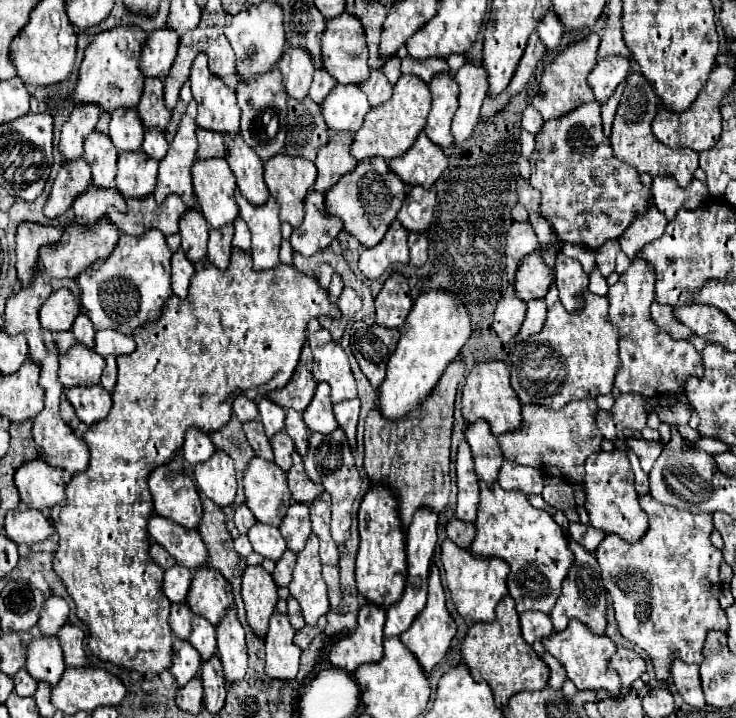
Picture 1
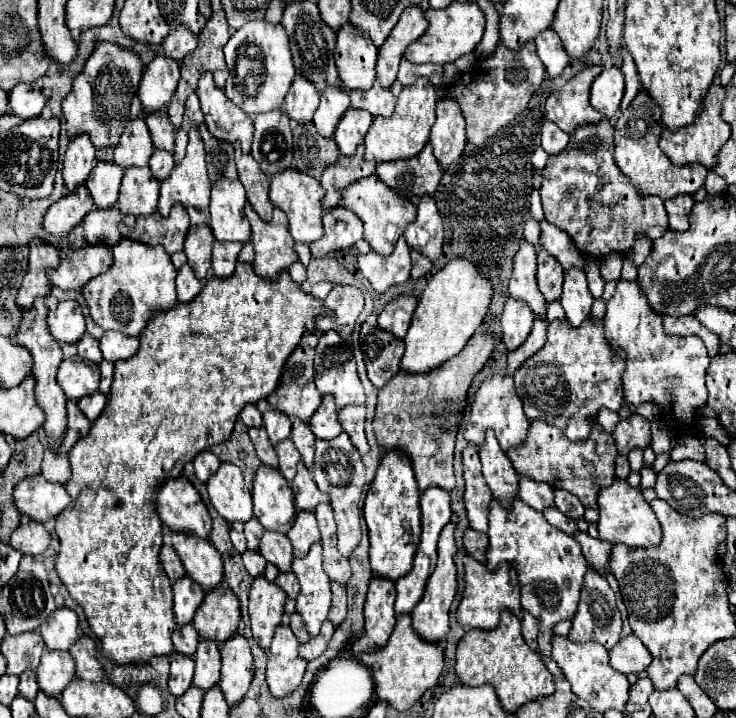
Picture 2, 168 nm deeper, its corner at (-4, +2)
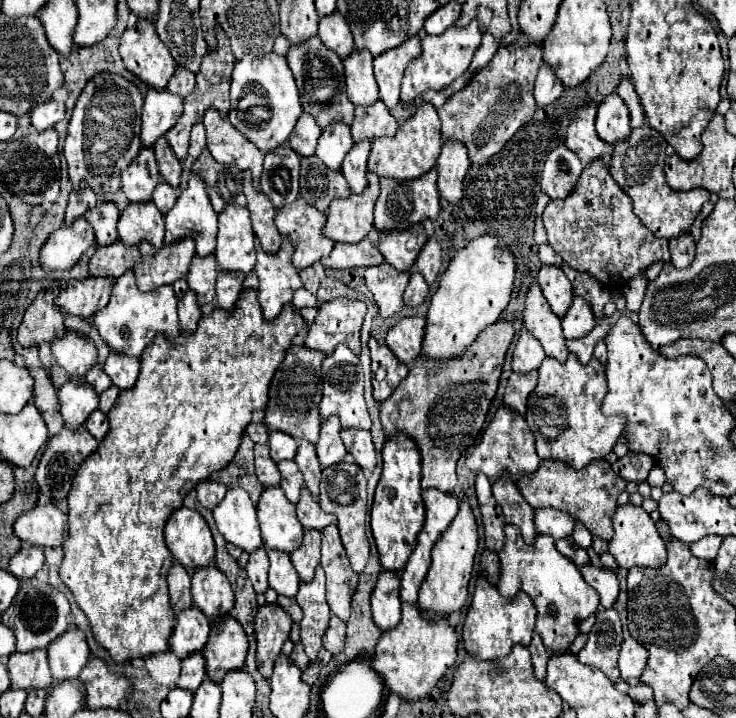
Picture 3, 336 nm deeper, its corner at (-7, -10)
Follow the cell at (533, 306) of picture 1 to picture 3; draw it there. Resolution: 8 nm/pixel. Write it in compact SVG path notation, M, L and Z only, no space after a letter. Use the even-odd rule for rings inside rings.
M515 372L511 374L507 388L505 388L505 406L513 410L519 416L525 416L527 410L527 398L535 390L537 384L537 372L531 372L529 376L517 376Z

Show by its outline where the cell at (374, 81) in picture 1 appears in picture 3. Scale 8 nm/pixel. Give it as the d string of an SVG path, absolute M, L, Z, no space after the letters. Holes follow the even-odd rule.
M381 100L369 108L355 108L355 120L351 124L353 142L361 142L365 138L373 140L379 136L395 136L397 128L397 120L389 114Z

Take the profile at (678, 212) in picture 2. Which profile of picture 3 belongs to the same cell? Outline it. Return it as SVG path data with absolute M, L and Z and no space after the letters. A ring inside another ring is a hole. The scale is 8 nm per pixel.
M689 234L681 236L681 240L669 240L671 250L671 264L675 268L687 268L695 258L695 242Z

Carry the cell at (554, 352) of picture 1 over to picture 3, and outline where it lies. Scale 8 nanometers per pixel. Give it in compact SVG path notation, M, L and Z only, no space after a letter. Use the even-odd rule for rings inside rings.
M569 354L569 360L565 364L561 364L559 360L553 360L553 358L545 358L539 368L537 388L535 388L533 396L529 396L529 408L525 414L529 430L533 432L535 442L537 442L539 458L541 460L559 460L559 462L571 466L573 470L581 470L581 468L589 466L593 460L605 458L621 436L621 424L625 424L625 420L621 420L621 416L607 418L601 412L605 394L607 394L605 372L603 372L603 366L595 358L591 358L591 362L587 366L583 366L575 354Z

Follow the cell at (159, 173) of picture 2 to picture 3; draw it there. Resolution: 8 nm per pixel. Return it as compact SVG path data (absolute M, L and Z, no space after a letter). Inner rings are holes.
M161 182L161 184L155 188L155 192L153 192L153 202L155 202L155 206L159 208L161 214L167 214L167 212L173 208L177 196L179 196L179 194L177 194L175 188L169 188L169 184Z

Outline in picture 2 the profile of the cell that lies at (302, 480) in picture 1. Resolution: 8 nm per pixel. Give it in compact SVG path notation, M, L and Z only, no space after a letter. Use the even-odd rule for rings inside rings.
M302 462L298 464L298 472L294 480L290 482L290 486L292 486L294 502L298 510L314 510L320 502L330 502L330 496L318 490L318 486L312 480L310 470Z

